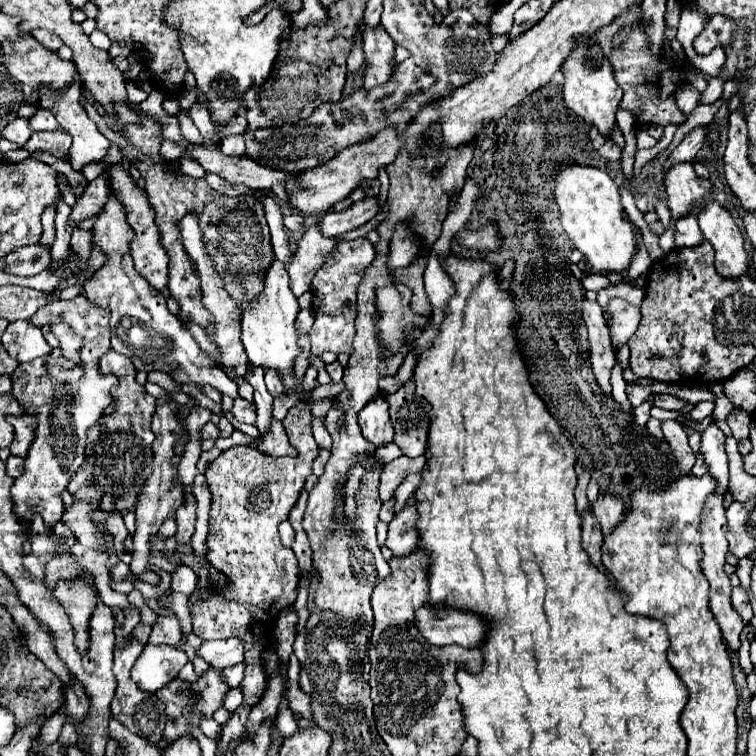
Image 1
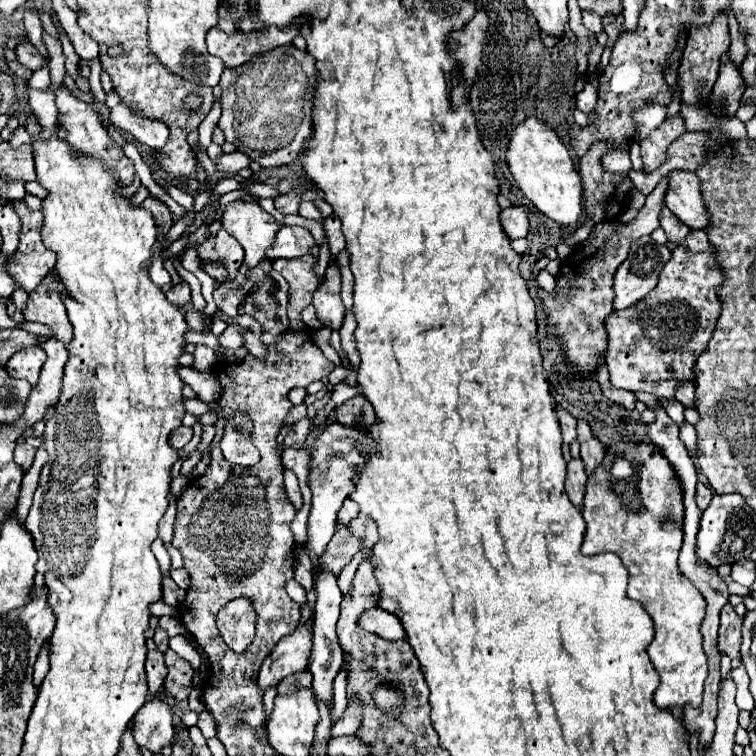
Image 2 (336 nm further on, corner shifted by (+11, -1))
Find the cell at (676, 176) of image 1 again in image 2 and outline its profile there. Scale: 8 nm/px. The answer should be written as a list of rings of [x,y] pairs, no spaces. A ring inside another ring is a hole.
[[[676,114],[670,120],[664,120],[660,128],[656,128],[646,140],[642,140],[642,162],[644,162],[644,174],[654,172],[660,164],[668,158],[668,146],[678,140],[686,132],[684,118]]]

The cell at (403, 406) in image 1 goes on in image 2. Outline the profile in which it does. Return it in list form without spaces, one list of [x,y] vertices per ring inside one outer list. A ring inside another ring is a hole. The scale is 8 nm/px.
[[[354,396],[336,408],[336,420],[342,424],[376,424],[378,416],[366,396]]]

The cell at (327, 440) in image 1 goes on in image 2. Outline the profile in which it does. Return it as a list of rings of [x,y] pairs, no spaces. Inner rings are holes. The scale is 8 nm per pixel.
[[[248,332],[248,340],[246,340],[246,344],[244,344],[246,348],[248,348],[248,352],[252,354],[252,356],[262,356],[262,358],[266,358],[266,344],[260,340],[260,338],[256,338],[252,332]]]

